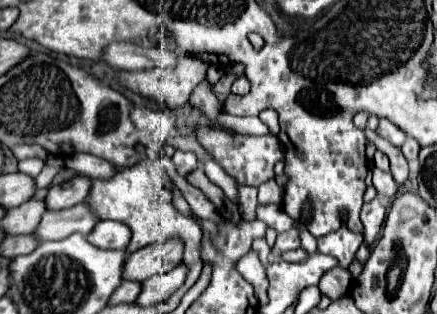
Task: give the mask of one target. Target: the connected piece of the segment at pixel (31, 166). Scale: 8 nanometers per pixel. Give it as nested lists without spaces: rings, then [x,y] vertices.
[[[27,158],[27,160],[19,162],[19,172],[25,172],[29,176],[37,176],[43,170],[43,166],[45,166],[43,160],[39,160],[39,158]]]

